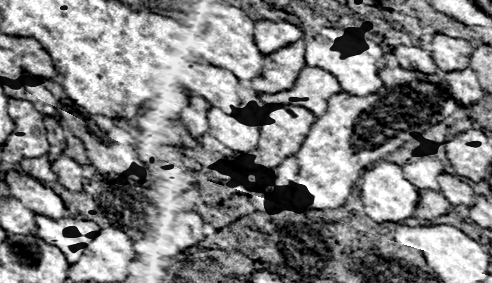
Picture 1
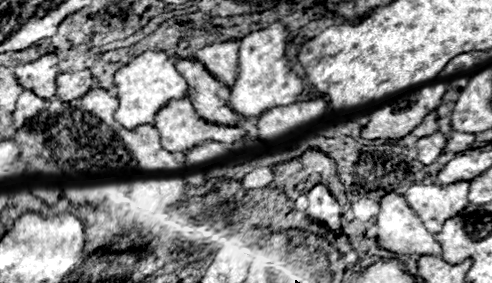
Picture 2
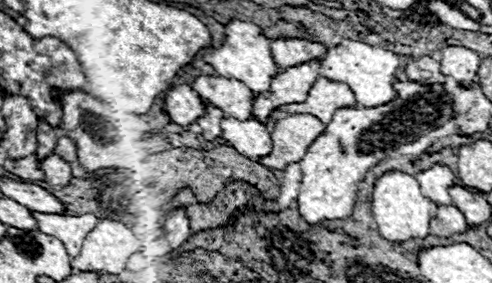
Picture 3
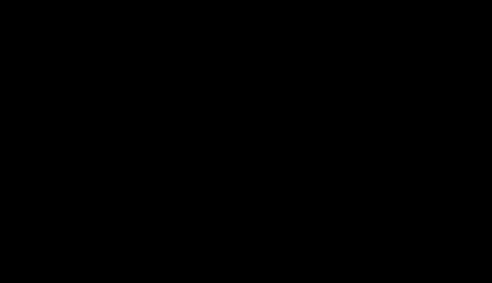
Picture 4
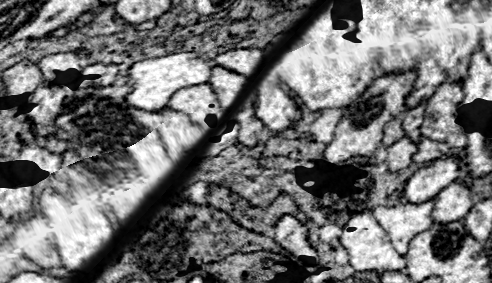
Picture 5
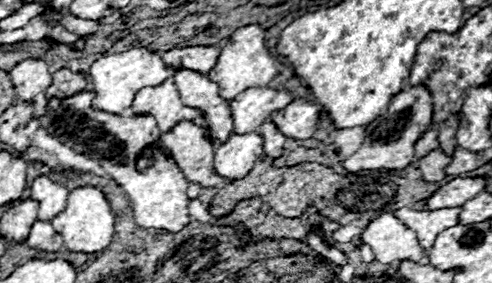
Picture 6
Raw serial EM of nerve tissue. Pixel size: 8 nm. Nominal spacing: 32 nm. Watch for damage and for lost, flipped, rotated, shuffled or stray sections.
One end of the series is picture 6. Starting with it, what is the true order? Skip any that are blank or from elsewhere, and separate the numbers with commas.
6, 3, 5, 1, 2

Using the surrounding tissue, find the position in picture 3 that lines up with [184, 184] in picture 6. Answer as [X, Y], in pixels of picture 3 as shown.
[302, 166]

